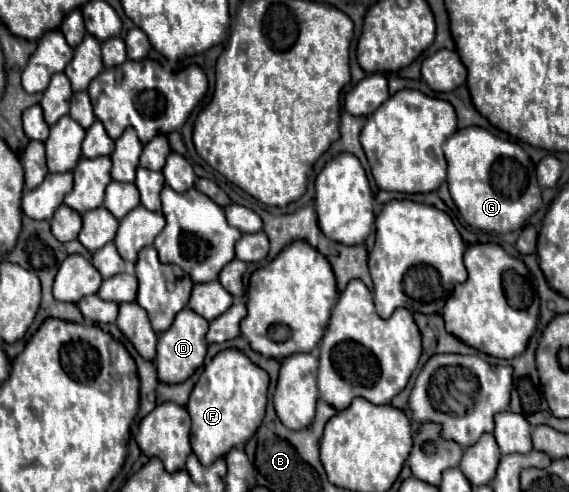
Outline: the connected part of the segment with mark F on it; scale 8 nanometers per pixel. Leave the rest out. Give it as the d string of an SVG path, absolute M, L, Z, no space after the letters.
M234 348L216 354L204 368L186 404L192 418L192 452L198 456L200 464L210 466L214 460L224 458L232 448L244 448L244 444L256 434L266 412L268 382L268 374L254 366L244 352Z

